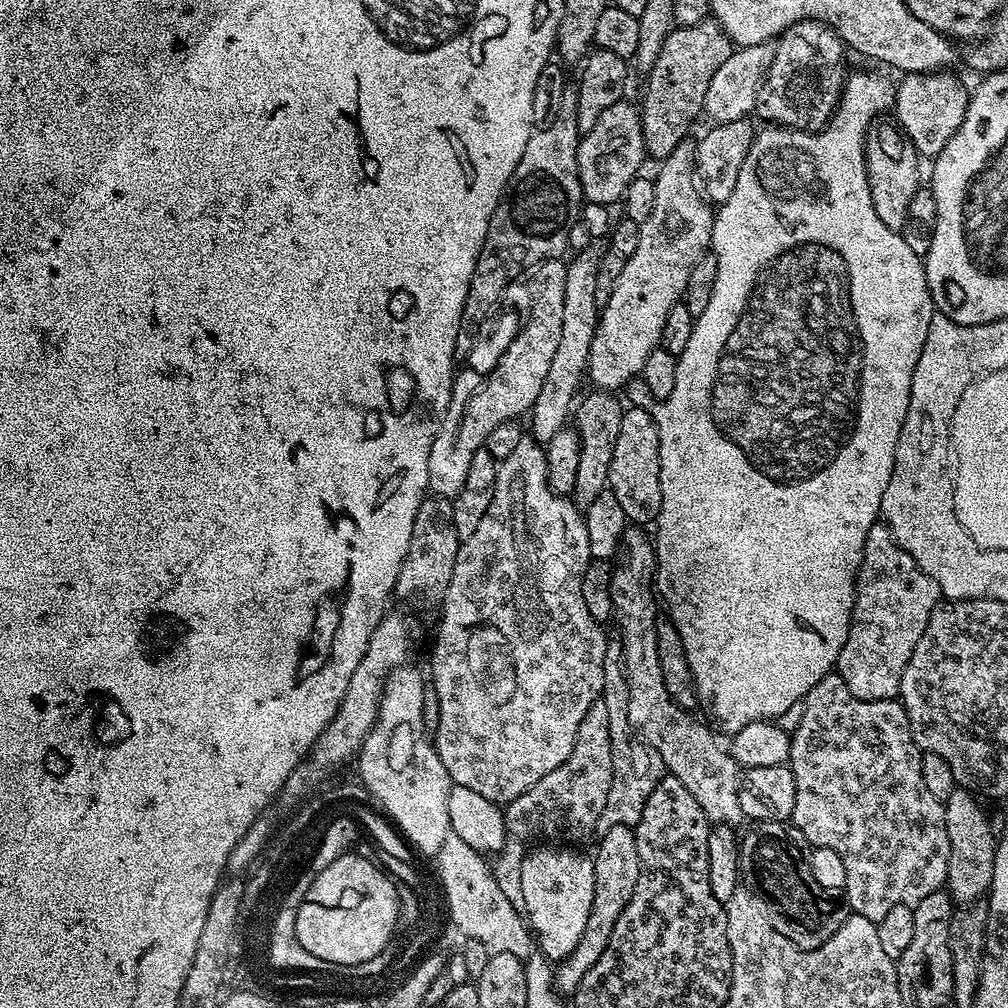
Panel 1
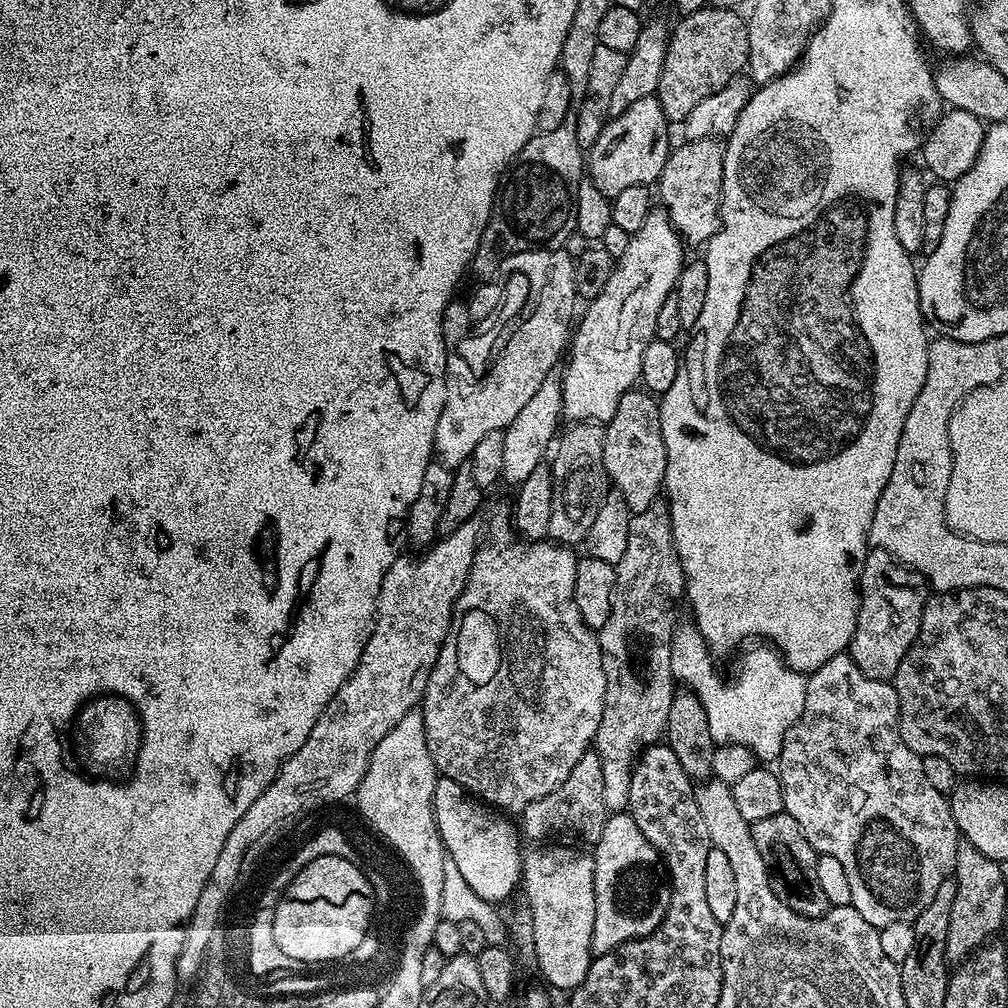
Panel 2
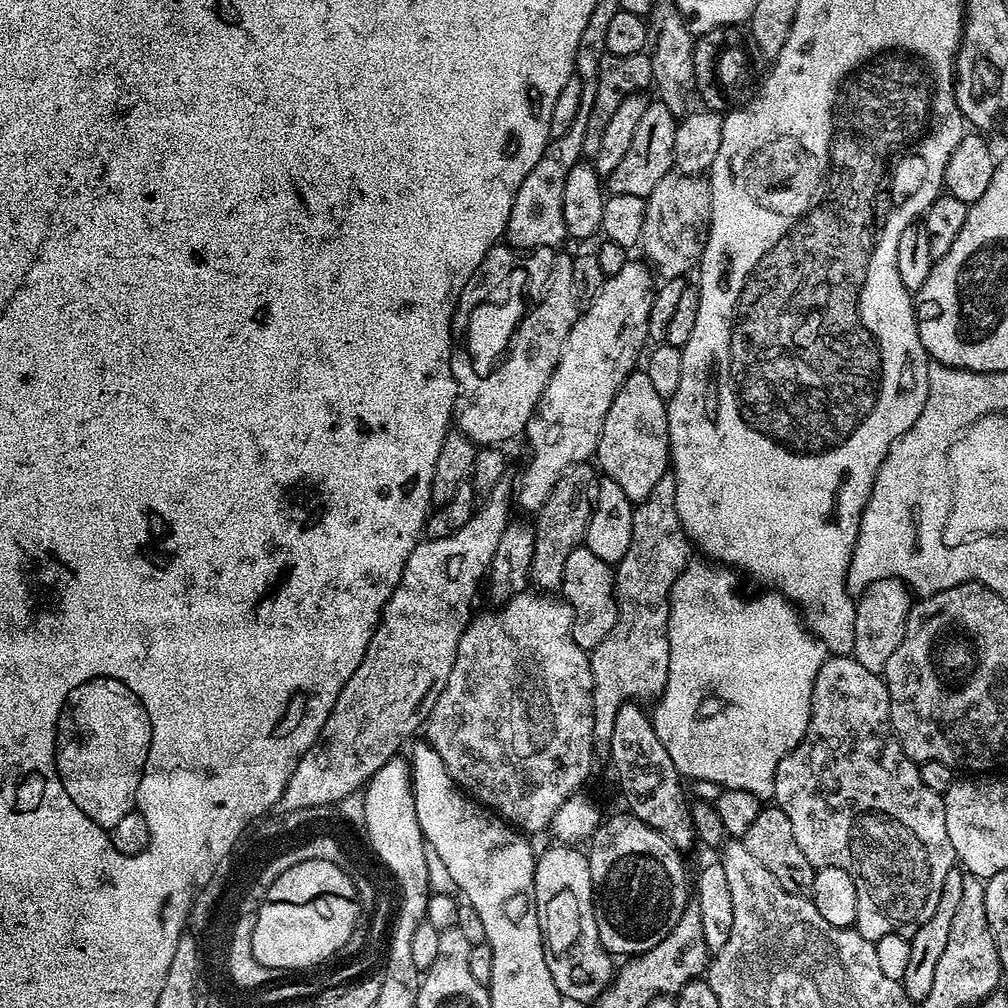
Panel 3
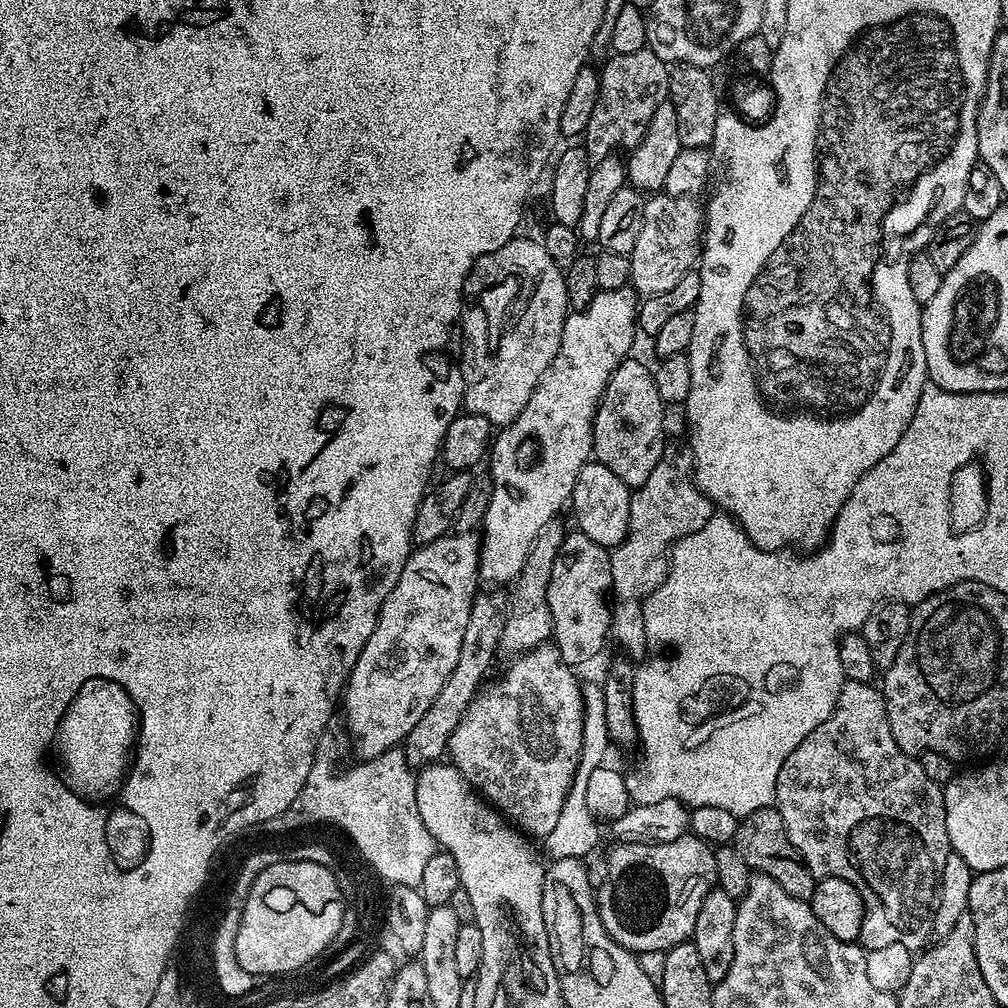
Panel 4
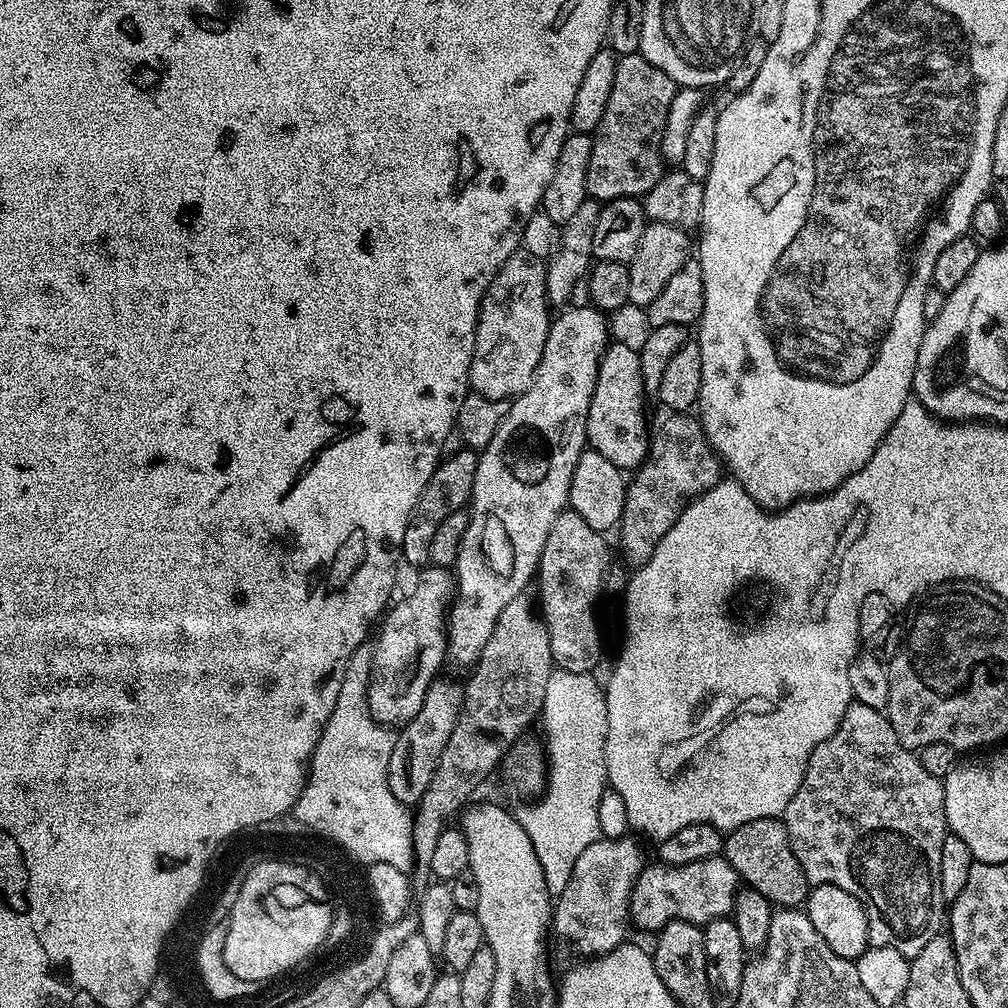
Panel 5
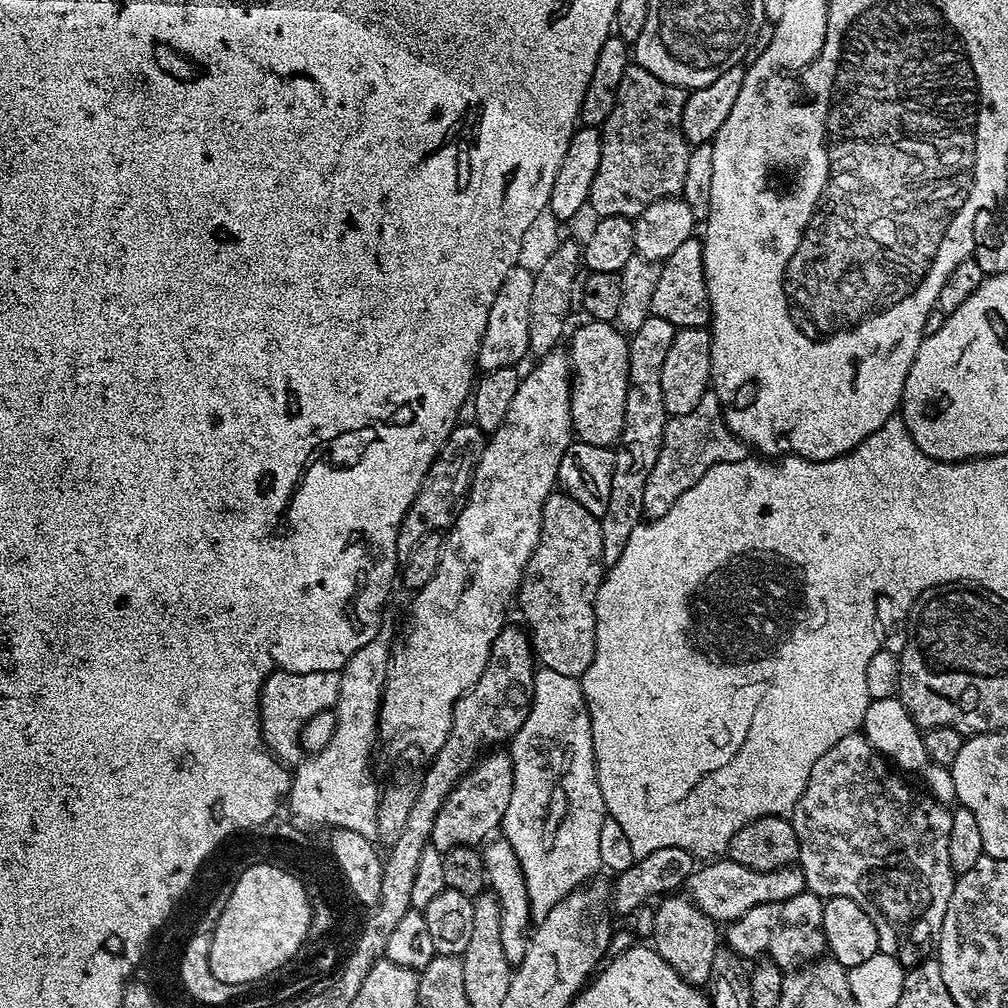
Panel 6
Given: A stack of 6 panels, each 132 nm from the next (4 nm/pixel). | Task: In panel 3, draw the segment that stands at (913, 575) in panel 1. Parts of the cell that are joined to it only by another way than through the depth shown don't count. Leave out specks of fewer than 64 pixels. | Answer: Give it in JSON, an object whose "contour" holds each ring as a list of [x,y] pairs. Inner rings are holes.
{"contour":[[[878,578],[878,582],[870,582],[856,600],[856,617],[854,618],[854,650],[852,655],[866,670],[883,673],[886,662],[890,662],[890,654],[898,650],[902,638],[906,634],[906,622],[914,603],[913,593],[907,584],[895,578]]]}

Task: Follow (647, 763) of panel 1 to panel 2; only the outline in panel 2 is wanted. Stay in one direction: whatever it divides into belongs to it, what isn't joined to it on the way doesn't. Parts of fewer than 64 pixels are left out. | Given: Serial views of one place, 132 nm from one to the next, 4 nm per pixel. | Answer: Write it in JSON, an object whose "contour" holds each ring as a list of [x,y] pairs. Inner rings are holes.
{"contour":[[[663,499],[655,500],[650,506],[646,506],[646,510],[633,512],[630,518],[630,538],[626,538],[622,562],[616,564],[616,585],[610,618],[606,618],[606,626],[598,629],[602,670],[606,670],[606,702],[602,710],[602,722],[598,722],[594,750],[602,762],[602,802],[606,802],[609,813],[627,809],[630,802],[631,774],[637,757],[645,748],[655,745],[665,735],[670,702],[674,695],[670,650],[672,629],[678,623],[676,599],[679,596],[681,599],[684,595],[684,571],[674,546],[670,510]],[[632,632],[645,636],[644,669],[641,670],[640,676],[632,665]]]}

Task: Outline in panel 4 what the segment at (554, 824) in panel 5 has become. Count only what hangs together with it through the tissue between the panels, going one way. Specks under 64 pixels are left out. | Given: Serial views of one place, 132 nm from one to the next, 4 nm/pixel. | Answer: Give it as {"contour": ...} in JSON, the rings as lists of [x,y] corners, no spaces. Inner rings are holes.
{"contour":[[[585,683],[582,691],[584,694],[582,750],[580,751],[578,770],[574,774],[572,785],[566,794],[566,802],[562,802],[562,814],[558,814],[558,823],[554,825],[554,830],[550,830],[550,834],[546,838],[549,857],[552,860],[564,858],[579,860],[587,857],[587,852],[594,851],[596,843],[600,840],[601,825],[594,818],[594,814],[590,814],[590,806],[586,806],[586,785],[590,774],[594,774],[594,770],[598,770],[605,763],[604,755],[608,752],[608,746],[610,747],[610,739],[606,728],[605,699],[601,685]]]}

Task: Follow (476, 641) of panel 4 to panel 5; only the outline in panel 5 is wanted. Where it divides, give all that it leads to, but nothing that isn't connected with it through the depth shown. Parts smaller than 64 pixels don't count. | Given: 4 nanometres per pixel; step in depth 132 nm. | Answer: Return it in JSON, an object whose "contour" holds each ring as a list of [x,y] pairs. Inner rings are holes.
{"contour":[[[440,678],[433,680],[422,702],[422,710],[418,710],[418,714],[414,714],[414,718],[396,732],[394,754],[390,754],[388,763],[388,785],[394,798],[406,806],[419,804],[422,794],[426,794],[430,778],[434,778],[434,770],[438,770],[438,762],[442,762],[442,750],[446,750],[446,741],[464,704],[464,684],[443,684],[442,681]]]}

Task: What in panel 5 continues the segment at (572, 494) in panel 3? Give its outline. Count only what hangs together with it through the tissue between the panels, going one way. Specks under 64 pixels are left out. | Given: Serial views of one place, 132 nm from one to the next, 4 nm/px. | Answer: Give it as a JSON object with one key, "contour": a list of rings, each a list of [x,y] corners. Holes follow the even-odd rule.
{"contour":[[[521,594],[514,602],[506,605],[506,610],[496,620],[494,634],[490,634],[490,642],[482,650],[479,660],[471,669],[472,677],[464,684],[464,704],[458,714],[458,722],[446,741],[446,750],[442,750],[442,762],[438,762],[438,770],[434,770],[434,778],[430,778],[430,786],[426,794],[422,794],[420,803],[415,805],[412,818],[412,859],[415,867],[422,870],[428,868],[431,856],[438,842],[438,834],[449,827],[452,815],[462,805],[469,803],[468,795],[491,774],[501,767],[504,757],[519,736],[530,724],[539,717],[540,708],[546,698],[546,682],[550,682],[553,670],[552,651],[548,628],[544,625],[537,605],[528,597]]]}

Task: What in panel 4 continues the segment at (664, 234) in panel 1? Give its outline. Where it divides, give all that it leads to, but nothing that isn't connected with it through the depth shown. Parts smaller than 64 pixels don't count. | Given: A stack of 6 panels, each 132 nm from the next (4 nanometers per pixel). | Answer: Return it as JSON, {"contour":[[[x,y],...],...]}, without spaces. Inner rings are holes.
{"contour":[[[631,287],[609,292],[597,291],[596,297],[585,309],[569,311],[562,326],[562,342],[558,346],[558,354],[542,374],[534,394],[530,394],[530,402],[526,402],[522,414],[518,414],[514,422],[503,425],[495,433],[490,445],[492,493],[480,541],[481,581],[489,580],[492,586],[504,586],[504,583],[507,585],[515,581],[542,526],[557,519],[561,515],[559,512],[563,508],[565,511],[571,501],[578,470],[582,470],[582,466],[589,463],[593,455],[592,423],[600,407],[600,399],[604,397],[614,370],[618,370],[620,363],[629,359],[631,352],[628,351],[638,337],[637,311],[638,296]]]}

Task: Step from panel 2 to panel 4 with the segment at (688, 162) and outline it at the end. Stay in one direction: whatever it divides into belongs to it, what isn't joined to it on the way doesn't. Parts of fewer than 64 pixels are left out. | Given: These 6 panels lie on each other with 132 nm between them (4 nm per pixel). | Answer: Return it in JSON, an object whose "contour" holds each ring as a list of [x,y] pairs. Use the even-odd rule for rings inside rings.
{"contour":[[[652,194],[645,199],[642,230],[638,242],[630,253],[632,261],[631,287],[641,297],[666,294],[682,274],[697,267],[706,227],[706,212],[699,199],[690,196],[669,196]]]}

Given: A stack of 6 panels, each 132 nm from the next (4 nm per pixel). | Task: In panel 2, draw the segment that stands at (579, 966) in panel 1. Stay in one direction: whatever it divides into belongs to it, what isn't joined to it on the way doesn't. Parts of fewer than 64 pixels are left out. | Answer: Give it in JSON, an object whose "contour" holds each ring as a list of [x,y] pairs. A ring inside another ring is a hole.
{"contour":[[[627,811],[609,815],[602,838],[591,853],[594,862],[593,957],[606,954],[631,940],[648,936],[664,921],[670,906],[672,886],[663,860],[638,830],[638,822]]]}

